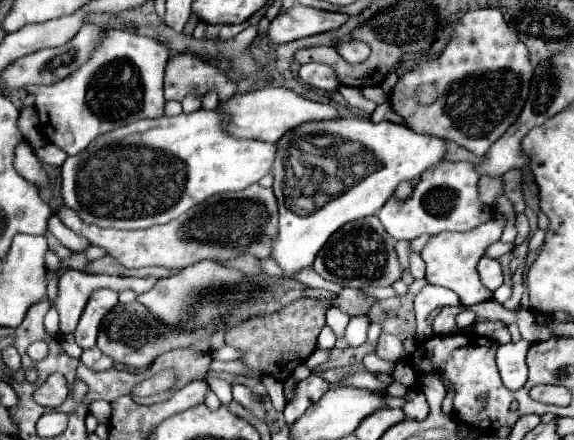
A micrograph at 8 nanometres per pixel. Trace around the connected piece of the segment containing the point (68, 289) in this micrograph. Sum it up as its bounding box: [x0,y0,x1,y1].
[56,270,156,334]

